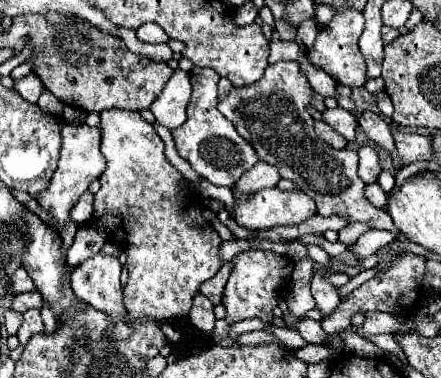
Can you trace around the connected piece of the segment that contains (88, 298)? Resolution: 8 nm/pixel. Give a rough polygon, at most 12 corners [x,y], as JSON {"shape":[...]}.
{"shape":[[96,253],[74,267],[72,289],[94,309],[122,319],[116,257]]}

